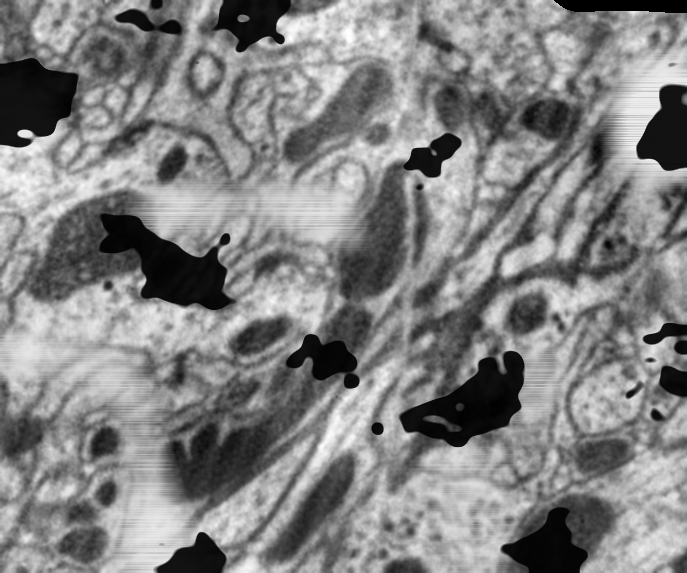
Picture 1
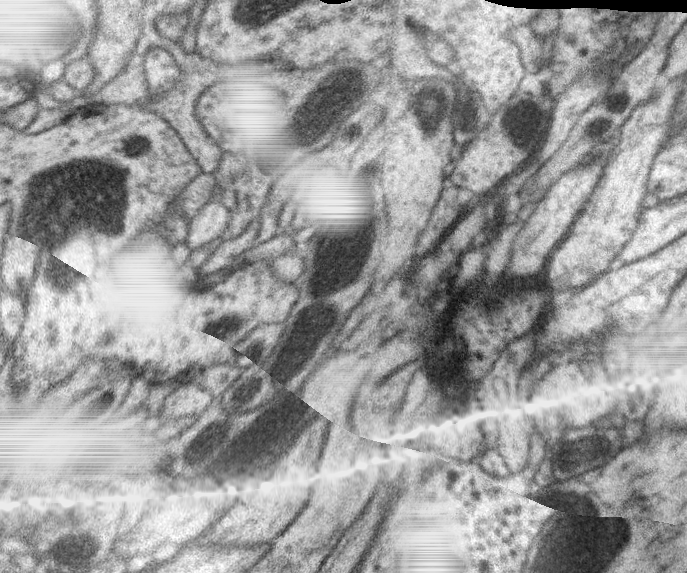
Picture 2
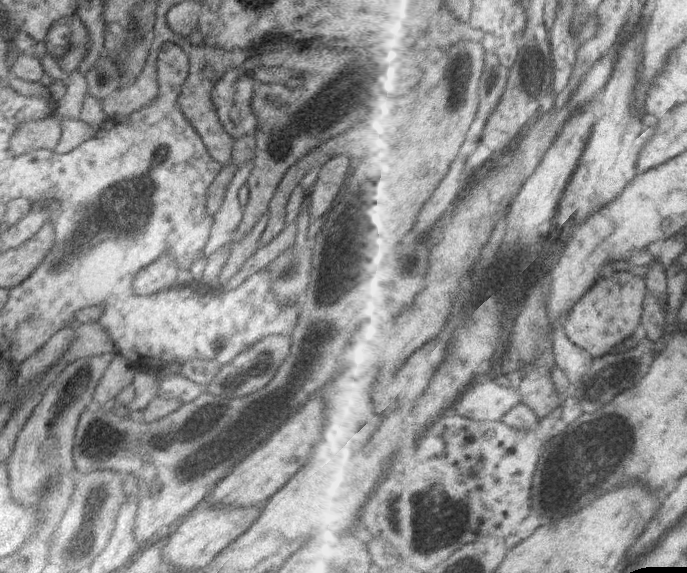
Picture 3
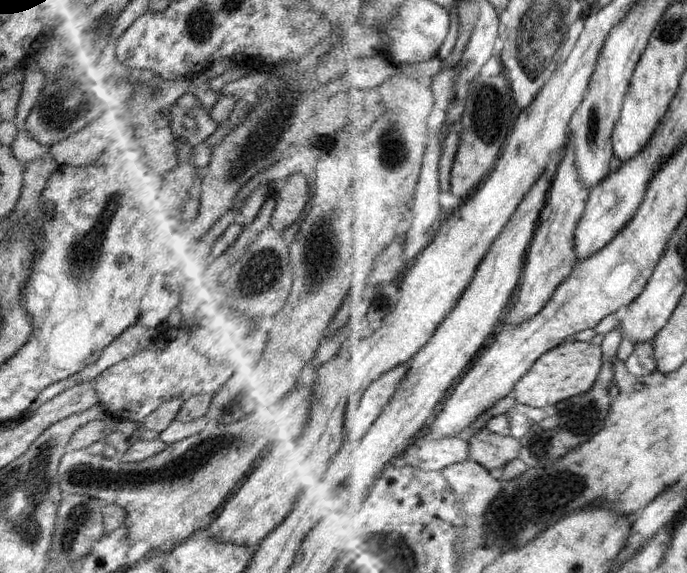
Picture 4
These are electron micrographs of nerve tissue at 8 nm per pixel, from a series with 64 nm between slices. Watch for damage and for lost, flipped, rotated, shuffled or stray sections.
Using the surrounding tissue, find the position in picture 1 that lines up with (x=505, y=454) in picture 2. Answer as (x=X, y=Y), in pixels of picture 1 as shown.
(x=515, y=466)

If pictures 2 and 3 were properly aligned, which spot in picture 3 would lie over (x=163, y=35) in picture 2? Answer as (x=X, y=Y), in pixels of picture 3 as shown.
(x=172, y=29)

